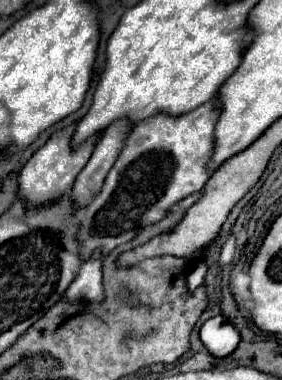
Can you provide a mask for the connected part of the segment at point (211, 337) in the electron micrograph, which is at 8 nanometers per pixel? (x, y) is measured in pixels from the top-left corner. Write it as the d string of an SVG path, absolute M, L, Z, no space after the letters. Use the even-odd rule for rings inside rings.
M218 314L202 324L200 340L214 358L226 358L236 350L240 334L224 316Z

